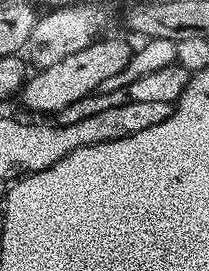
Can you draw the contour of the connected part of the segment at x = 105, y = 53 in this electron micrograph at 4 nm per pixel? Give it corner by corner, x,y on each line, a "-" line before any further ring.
108,35
101,36
86,47
82,47
82,51
74,51
74,55
66,55
66,59
54,63
54,67
33,72
25,81
22,90
24,105
32,113
54,115
62,111
62,107
67,107
77,99
97,92
106,83
106,79
114,79
114,75
118,75
118,71
126,67
133,52
133,46
130,47
124,40
116,39
112,43

